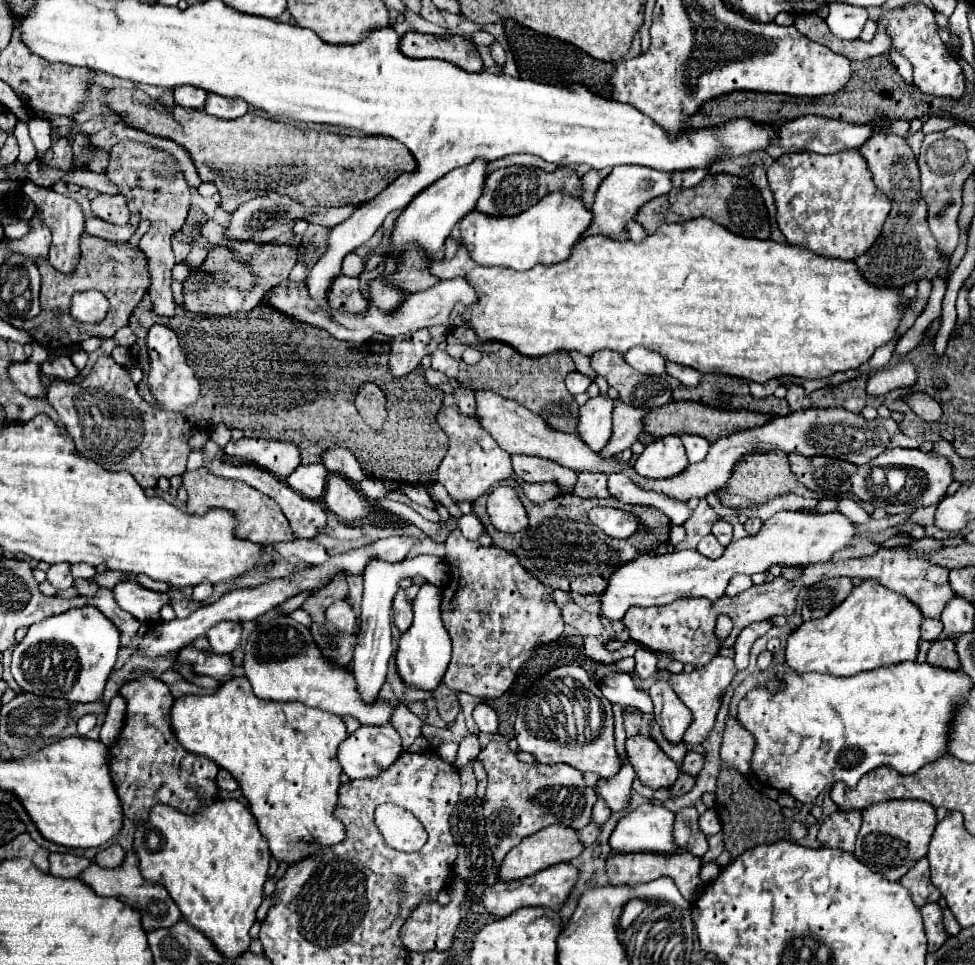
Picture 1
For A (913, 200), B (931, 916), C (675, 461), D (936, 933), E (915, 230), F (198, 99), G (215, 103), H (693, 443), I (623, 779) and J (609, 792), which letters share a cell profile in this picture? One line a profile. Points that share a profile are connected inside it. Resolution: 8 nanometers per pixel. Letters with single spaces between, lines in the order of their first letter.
A E
B D
C
F
G
H
I J

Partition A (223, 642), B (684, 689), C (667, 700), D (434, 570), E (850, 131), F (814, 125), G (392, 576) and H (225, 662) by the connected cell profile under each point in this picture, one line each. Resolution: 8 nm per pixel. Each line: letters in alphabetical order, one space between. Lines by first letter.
A
B
C
D G
E F
H

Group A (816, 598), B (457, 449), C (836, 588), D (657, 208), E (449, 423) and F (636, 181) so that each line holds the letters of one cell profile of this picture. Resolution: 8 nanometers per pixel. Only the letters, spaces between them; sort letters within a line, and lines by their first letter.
A C
B E
D
F

